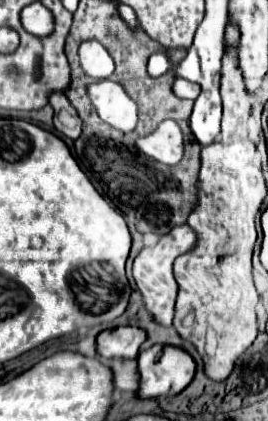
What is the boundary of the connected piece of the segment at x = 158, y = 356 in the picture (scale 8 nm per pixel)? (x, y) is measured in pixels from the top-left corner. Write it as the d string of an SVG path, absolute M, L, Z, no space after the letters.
M155 344L139 354L141 398L179 394L195 374L195 360L179 346Z

